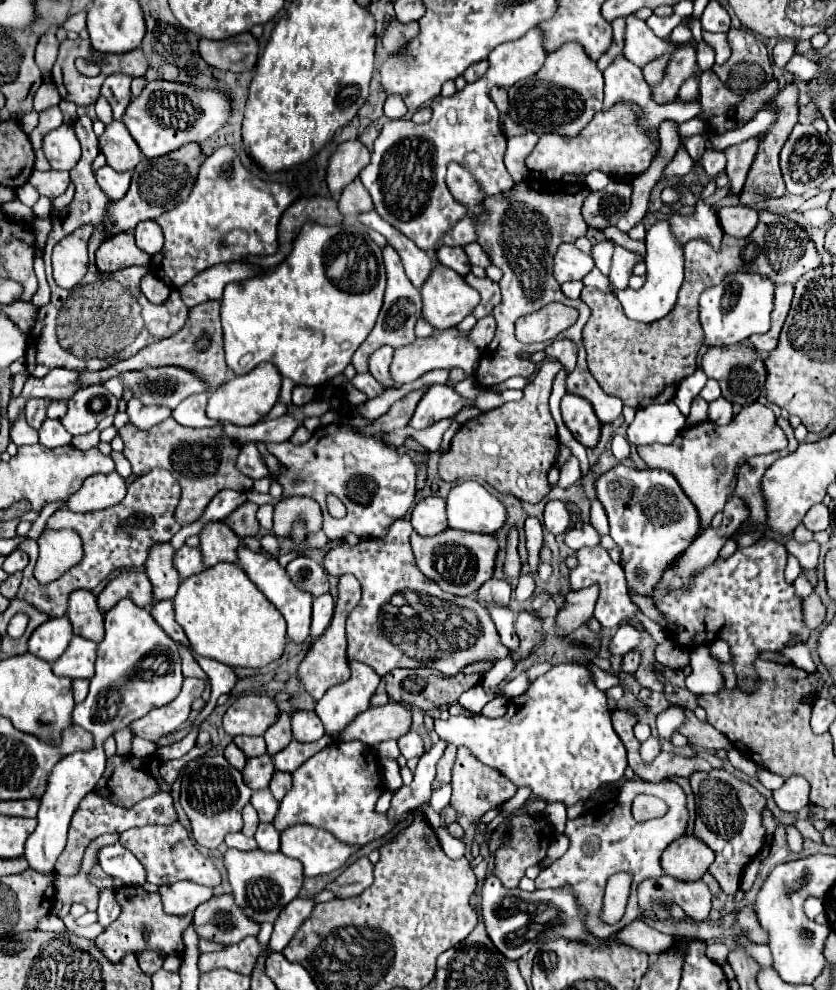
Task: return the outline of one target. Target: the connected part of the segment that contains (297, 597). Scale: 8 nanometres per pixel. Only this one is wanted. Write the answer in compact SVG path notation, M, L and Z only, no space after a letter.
M241 546L237 550L237 564L245 570L245 574L251 578L251 582L267 596L267 600L285 616L287 620L287 638L293 642L293 644L303 644L309 636L309 624L311 624L311 596L307 592L301 592L297 590L297 586L289 580L285 568L279 566L279 562L275 558L269 558L267 554L261 554L261 552L253 552L245 546Z

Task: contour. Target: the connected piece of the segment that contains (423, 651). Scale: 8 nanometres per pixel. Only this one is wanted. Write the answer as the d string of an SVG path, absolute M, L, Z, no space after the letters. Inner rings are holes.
M397 518L381 540L361 538L355 546L339 544L325 554L323 568L329 574L353 574L363 588L361 602L347 618L349 660L353 660L351 640L355 640L355 660L375 668L379 676L395 668L433 668L445 676L455 676L467 664L507 658L509 648L501 642L485 606L477 600L473 604L465 604L465 600L457 604L455 596L443 592L417 570L409 546L411 532L411 522ZM397 594L403 602L395 598ZM435 598L441 598L439 606L433 604Z

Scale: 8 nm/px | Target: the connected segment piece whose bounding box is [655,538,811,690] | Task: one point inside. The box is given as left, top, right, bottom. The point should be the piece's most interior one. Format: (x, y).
(745, 600)

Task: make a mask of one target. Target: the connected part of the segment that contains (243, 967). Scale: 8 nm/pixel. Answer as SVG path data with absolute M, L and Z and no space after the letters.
M245 938L239 944L227 946L219 952L205 952L199 956L199 970L211 972L217 968L227 968L241 974L251 974L257 956L261 954L261 946L257 944L257 938Z

